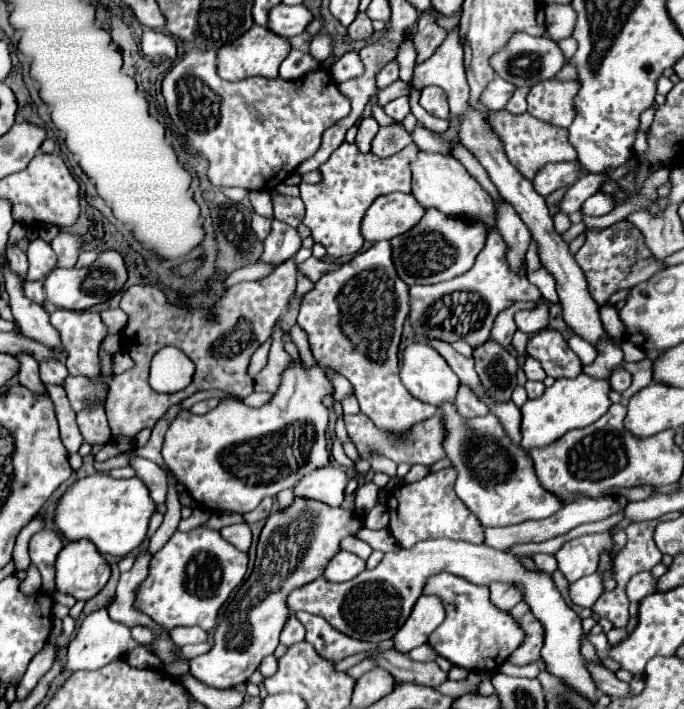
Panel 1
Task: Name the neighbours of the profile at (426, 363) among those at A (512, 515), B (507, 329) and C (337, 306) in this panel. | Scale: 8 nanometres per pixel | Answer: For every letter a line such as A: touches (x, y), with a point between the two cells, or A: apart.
A: touches (444, 403)
B: apart
C: touches (407, 388)

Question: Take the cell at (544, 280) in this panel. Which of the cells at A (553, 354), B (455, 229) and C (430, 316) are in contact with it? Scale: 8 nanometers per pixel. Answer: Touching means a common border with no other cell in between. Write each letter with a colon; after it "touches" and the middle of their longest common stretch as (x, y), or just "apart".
A: apart
B: apart
C: touches (535, 286)

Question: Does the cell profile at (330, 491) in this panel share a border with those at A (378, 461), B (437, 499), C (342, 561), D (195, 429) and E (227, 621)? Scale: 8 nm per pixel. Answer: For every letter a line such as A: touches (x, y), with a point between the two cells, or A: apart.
A: apart
B: apart
C: apart
D: touches (311, 472)
E: touches (317, 500)

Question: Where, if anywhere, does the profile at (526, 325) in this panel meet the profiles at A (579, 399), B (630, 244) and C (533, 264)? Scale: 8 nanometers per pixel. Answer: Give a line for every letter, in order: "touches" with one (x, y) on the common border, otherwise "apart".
A: apart
B: apart
C: apart

